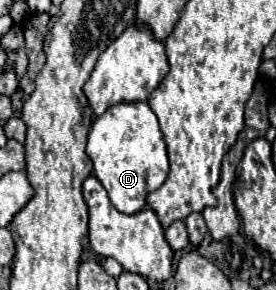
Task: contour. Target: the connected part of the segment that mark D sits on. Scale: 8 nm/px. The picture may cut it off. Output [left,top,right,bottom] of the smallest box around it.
[86,101,170,215]

